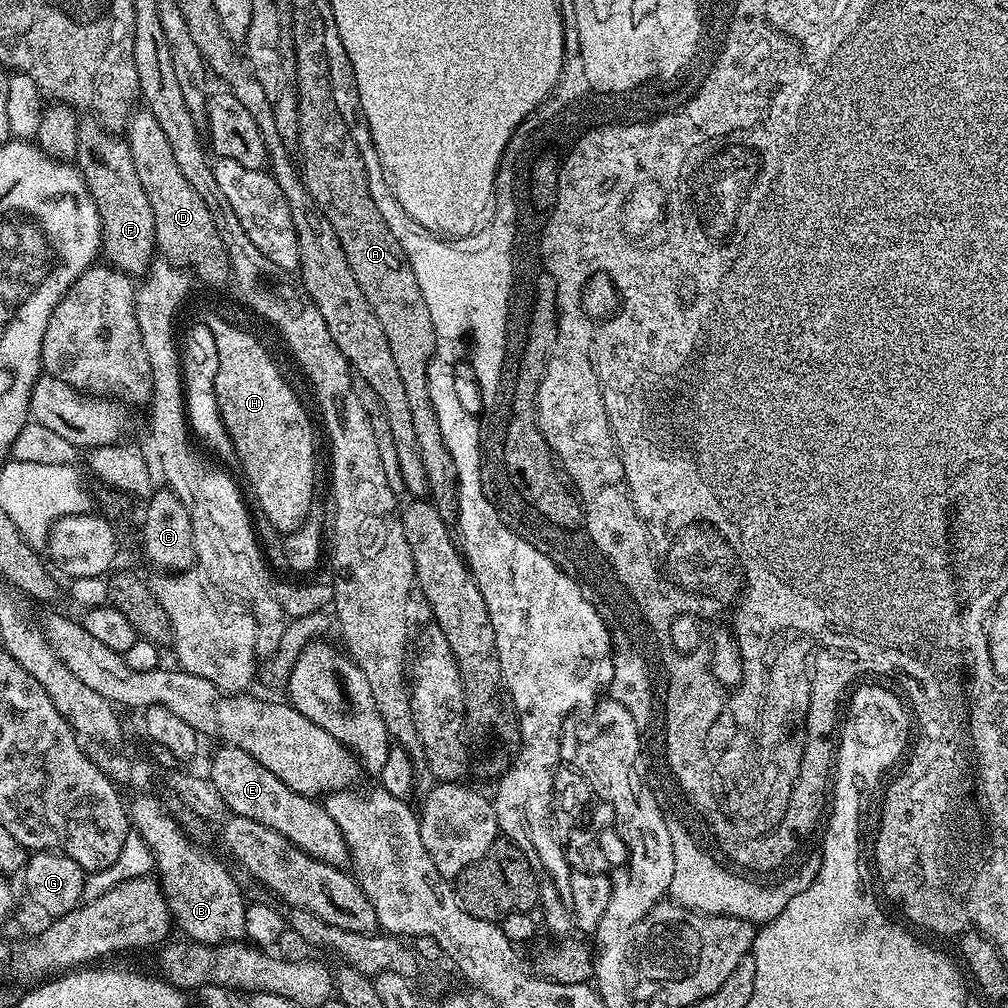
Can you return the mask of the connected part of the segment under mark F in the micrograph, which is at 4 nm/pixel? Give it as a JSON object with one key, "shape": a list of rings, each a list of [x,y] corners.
{"shape":[[[95,118],[81,119],[74,164],[94,198],[100,219],[100,242],[103,255],[108,255],[107,263],[133,278],[140,278],[147,273],[157,251],[154,214],[150,210],[150,198],[146,198],[146,190],[142,190],[142,182],[138,182],[127,139],[120,137],[119,140],[116,136],[119,135]]]}

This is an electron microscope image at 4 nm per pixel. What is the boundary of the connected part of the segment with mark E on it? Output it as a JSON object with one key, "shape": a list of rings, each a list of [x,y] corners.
{"shape":[[[231,746],[217,748],[220,749],[213,754],[212,761],[209,762],[208,770],[206,770],[206,776],[212,780],[213,786],[217,788],[222,802],[227,805],[227,811],[231,815],[250,818],[254,822],[262,822],[262,826],[270,826],[270,830],[278,830],[278,834],[282,834],[282,838],[286,838],[306,854],[310,854],[330,866],[342,869],[349,867],[350,857],[346,838],[342,838],[342,830],[338,830],[338,822],[334,822],[334,818],[330,818],[330,814],[326,814],[323,803],[319,799],[303,796],[290,790],[290,786],[286,786],[286,782],[282,782],[273,772],[266,770],[266,766],[262,766],[262,762],[258,762],[250,754],[246,754],[246,750]]]}

